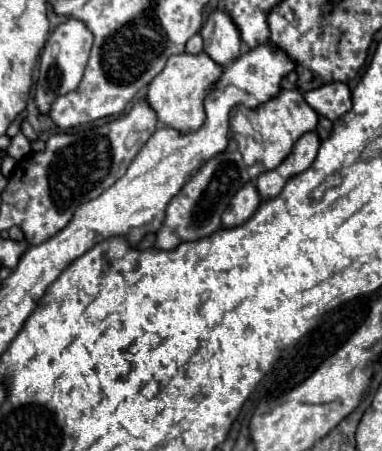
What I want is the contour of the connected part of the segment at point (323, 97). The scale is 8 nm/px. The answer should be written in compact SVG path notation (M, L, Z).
M329 83L319 89L307 91L305 101L329 121L339 119L351 107L351 91L345 83Z

